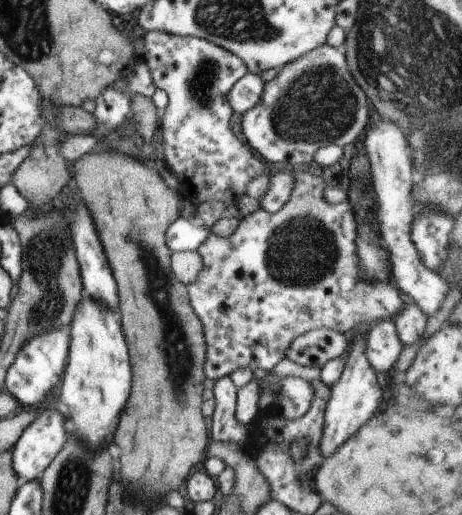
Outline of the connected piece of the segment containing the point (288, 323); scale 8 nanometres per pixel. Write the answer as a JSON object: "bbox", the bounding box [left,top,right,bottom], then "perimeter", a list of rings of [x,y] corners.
{"bbox":[187,170,409,381],"perimeter":[[[292,170],[289,175],[292,192],[280,210],[270,213],[258,209],[239,219],[232,236],[222,238],[211,232],[197,248],[203,260],[202,272],[192,284],[188,284],[187,291],[190,306],[202,324],[206,340],[205,378],[217,381],[229,377],[238,368],[270,371],[283,359],[289,344],[298,335],[319,328],[345,334],[364,322],[373,324],[394,320],[408,306],[409,300],[394,283],[364,280],[356,248],[358,224],[348,199],[335,205],[326,202],[326,185],[319,173]]]}

